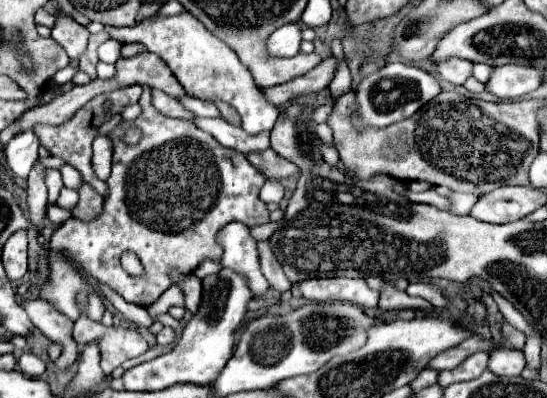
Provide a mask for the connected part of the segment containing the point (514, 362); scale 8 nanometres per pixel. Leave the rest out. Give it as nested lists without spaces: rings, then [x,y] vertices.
[[[496,349],[490,353],[488,369],[500,377],[516,377],[526,367],[526,359],[522,351],[514,349]]]

